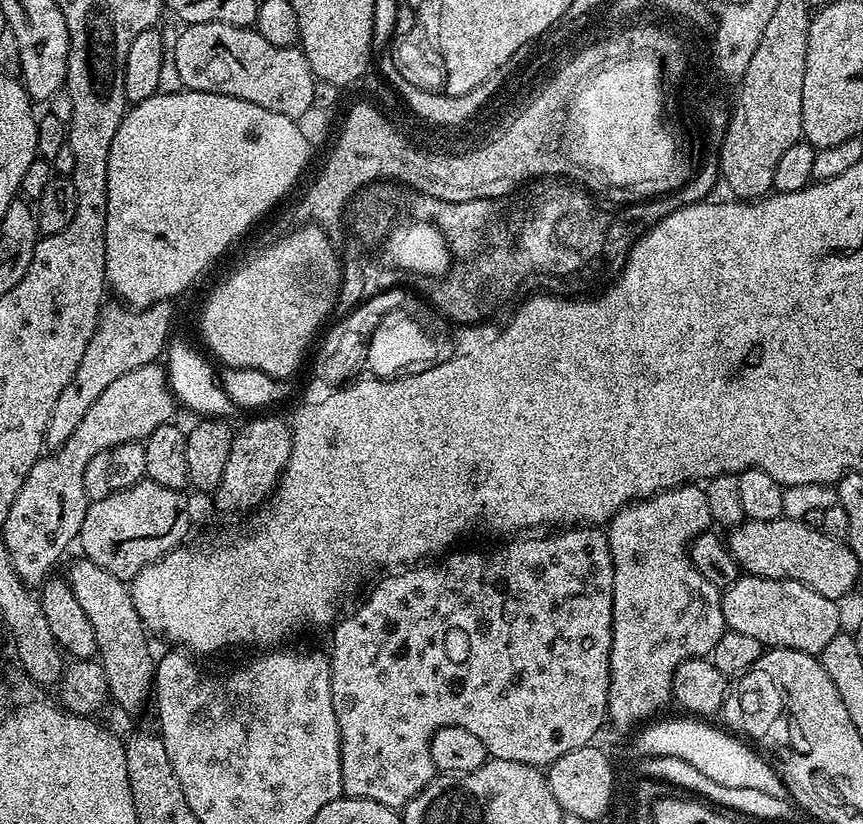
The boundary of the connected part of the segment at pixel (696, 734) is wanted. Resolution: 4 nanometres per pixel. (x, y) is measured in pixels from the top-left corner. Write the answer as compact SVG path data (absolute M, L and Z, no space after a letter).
M689 716L654 720L643 725L630 742L630 750L637 760L650 757L676 757L695 766L706 778L721 783L722 786L734 789L754 789L773 795L776 798L786 798L787 788L782 782L779 772L761 754L756 754L744 744L737 735L718 729L709 721Z

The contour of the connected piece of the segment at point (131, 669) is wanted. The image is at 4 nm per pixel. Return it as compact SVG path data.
M79 559L69 566L66 579L86 618L90 618L90 626L94 626L96 656L106 670L108 695L126 711L136 712L147 700L149 703L154 692L156 660L148 649L149 637L132 601L129 585L110 574L110 570L102 570L93 560Z

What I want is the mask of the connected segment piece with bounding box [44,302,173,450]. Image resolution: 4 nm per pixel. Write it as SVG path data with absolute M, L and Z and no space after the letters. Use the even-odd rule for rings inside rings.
M161 302L143 310L123 310L124 312L120 312L119 303L110 304L101 307L94 338L90 338L90 346L86 346L86 354L82 354L82 362L78 362L74 378L54 402L54 414L50 414L50 426L46 426L44 439L49 449L60 448L66 438L70 438L74 430L78 430L82 418L86 418L86 410L94 406L98 394L102 394L102 390L106 390L106 386L110 386L114 378L122 378L122 374L130 370L153 363L157 359L156 355L160 356L169 343L168 331L172 328L171 303Z

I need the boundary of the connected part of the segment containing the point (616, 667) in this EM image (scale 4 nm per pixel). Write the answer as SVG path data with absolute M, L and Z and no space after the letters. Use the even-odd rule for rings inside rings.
M696 482L666 488L657 496L627 504L607 521L608 545L614 566L607 719L616 728L635 729L660 714L655 712L662 711L672 700L674 670L687 660L711 657L714 646L718 646L718 638L722 638L726 630L722 618L721 589L706 582L706 578L694 570L694 562L690 562L688 557L688 545L693 538L712 527L706 494Z

